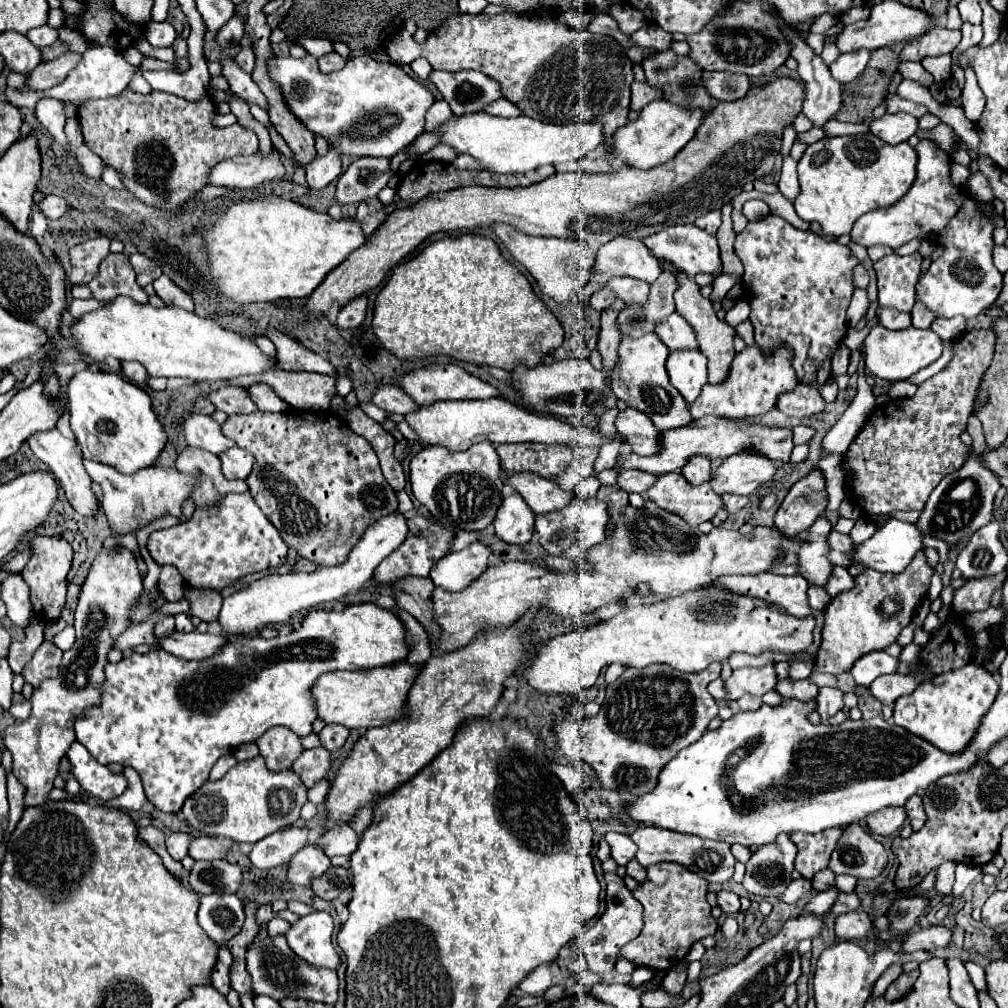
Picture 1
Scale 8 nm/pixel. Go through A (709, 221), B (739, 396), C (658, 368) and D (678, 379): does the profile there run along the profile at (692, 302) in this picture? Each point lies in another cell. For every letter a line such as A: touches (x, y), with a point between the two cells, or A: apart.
A: apart
B: touches (727, 377)
C: apart
D: touches (707, 362)

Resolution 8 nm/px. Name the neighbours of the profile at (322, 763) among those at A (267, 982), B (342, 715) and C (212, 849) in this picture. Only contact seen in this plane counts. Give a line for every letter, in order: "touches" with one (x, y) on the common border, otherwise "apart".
A: apart
B: apart
C: apart

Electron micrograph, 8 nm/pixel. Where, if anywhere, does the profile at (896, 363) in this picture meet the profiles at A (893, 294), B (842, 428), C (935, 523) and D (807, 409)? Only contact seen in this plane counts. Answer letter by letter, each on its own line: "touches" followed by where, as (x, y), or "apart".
A: apart
B: touches (864, 358)
C: apart
D: apart

